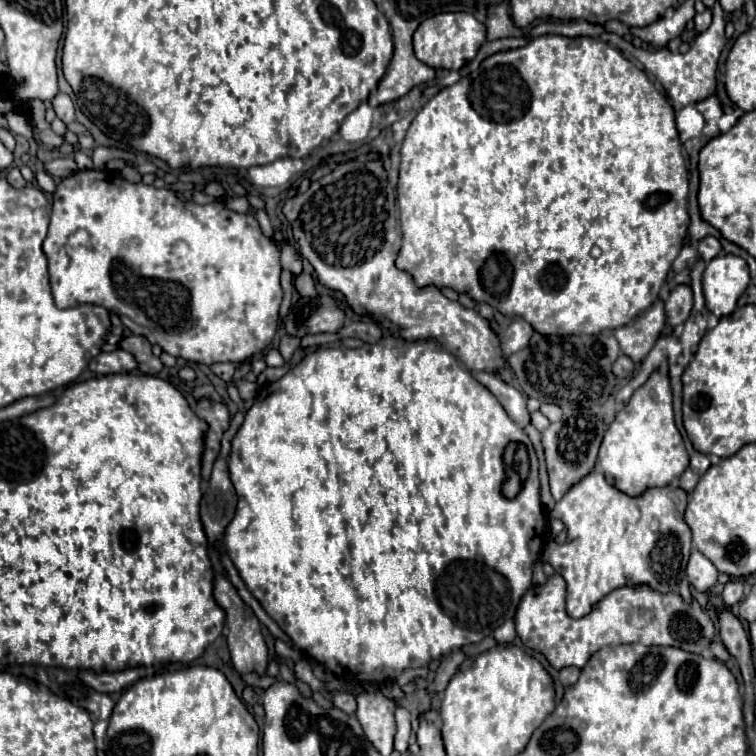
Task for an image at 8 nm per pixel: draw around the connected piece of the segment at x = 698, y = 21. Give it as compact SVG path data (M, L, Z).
M707 8L703 13L697 13L693 19L694 27L697 32L705 31L712 21L712 10Z

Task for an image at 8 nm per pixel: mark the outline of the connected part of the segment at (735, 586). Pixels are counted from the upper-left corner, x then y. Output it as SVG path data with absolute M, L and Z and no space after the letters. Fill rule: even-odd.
M727 582L721 596L723 596L725 606L731 608L733 604L737 604L743 598L743 584L741 582Z

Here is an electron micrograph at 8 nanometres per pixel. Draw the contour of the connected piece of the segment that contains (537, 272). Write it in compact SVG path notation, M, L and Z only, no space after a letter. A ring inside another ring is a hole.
M545 34L533 38L527 46L515 48L515 50L507 50L507 52L497 52L493 56L489 56L487 60L481 62L479 68L479 78L475 80L475 84L469 86L467 90L467 100L469 106L467 110L451 110L451 86L439 90L423 108L421 112L417 112L417 116L413 118L411 126L407 128L403 146L401 146L401 166L399 166L398 182L397 182L397 202L399 210L401 210L401 234L403 234L403 244L397 256L397 268L411 272L415 276L415 282L419 286L437 286L437 288L453 288L455 292L465 292L469 294L475 302L487 302L489 306L497 308L501 314L507 316L521 316L525 318L537 332L543 332L545 336L557 334L557 336L569 336L569 334L595 334L595 332L603 332L603 330L613 330L619 328L623 324L629 324L639 312L643 312L645 308L649 308L655 300L657 294L667 278L667 272L673 264L673 260L679 256L681 248L683 248L683 240L687 236L687 228L689 228L689 214L685 210L685 198L689 192L689 178L687 178L687 166L685 166L685 158L683 158L683 144L677 134L675 128L675 110L669 104L669 100L655 88L655 84L647 78L647 74L637 68L633 62L629 62L617 48L609 46L607 42L599 38L587 38L587 36L569 37L557 34Z

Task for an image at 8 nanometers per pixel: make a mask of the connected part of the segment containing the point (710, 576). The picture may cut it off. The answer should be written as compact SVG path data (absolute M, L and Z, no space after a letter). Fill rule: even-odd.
M697 548L691 550L691 558L687 564L687 578L693 588L699 592L709 592L717 584L717 568L709 558L705 558Z

